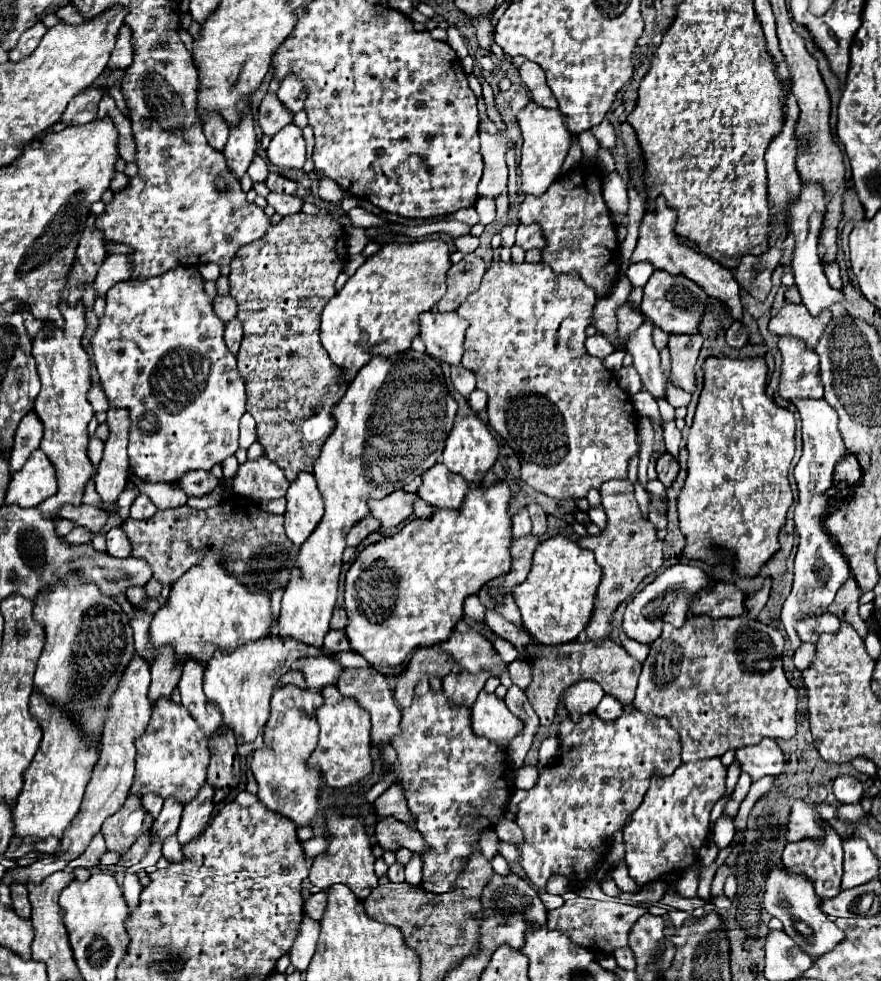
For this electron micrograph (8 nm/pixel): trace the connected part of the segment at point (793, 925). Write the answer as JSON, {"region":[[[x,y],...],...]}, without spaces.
{"region":[[[772,868],[766,878],[764,908],[772,916],[782,920],[784,932],[800,946],[800,950],[804,950],[814,960],[834,950],[834,946],[844,940],[844,932],[834,922],[830,922],[830,918],[818,908],[812,882],[804,882],[804,878],[788,878],[788,874],[784,874],[782,868]]]}

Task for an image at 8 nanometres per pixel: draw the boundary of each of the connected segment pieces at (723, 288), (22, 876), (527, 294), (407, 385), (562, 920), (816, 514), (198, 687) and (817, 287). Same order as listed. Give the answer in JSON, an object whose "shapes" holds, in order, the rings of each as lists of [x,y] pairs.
{"shapes":[[[[658,198],[656,212],[646,212],[644,218],[642,218],[640,238],[638,238],[636,250],[630,256],[630,260],[624,260],[622,266],[618,268],[620,276],[624,276],[626,270],[628,270],[628,266],[634,264],[634,262],[642,262],[642,260],[652,262],[660,270],[668,270],[670,274],[682,274],[682,276],[690,278],[692,282],[696,282],[698,286],[702,286],[704,292],[710,298],[718,298],[730,310],[730,314],[732,314],[734,320],[742,320],[742,312],[744,310],[742,310],[742,304],[740,304],[740,286],[736,284],[732,272],[726,270],[724,266],[720,266],[718,262],[714,262],[712,258],[702,256],[700,252],[694,252],[692,248],[688,248],[686,244],[682,244],[678,240],[678,236],[674,234],[674,224],[676,224],[676,212],[666,206],[664,198]]],[[[134,656],[132,662],[126,666],[120,684],[116,688],[116,692],[110,698],[108,704],[108,718],[104,724],[104,732],[102,732],[102,750],[100,750],[100,760],[94,766],[92,772],[92,780],[86,786],[86,794],[80,806],[80,812],[74,816],[72,824],[68,826],[68,830],[64,832],[64,838],[60,840],[60,848],[52,858],[40,856],[32,866],[28,868],[18,868],[12,872],[6,872],[4,882],[12,884],[12,882],[40,882],[44,878],[48,878],[50,874],[54,874],[56,870],[64,870],[66,864],[74,858],[78,858],[86,846],[90,844],[92,836],[96,832],[100,832],[102,822],[116,814],[130,792],[132,786],[132,778],[134,778],[134,758],[136,758],[136,748],[134,748],[134,740],[146,730],[150,714],[152,714],[152,706],[148,702],[148,686],[150,686],[150,664],[140,658]]],[[[492,262],[490,268],[486,270],[482,284],[476,292],[468,294],[468,298],[460,304],[456,310],[462,318],[470,320],[470,328],[466,330],[466,340],[464,340],[464,356],[462,356],[462,366],[474,370],[478,388],[488,394],[488,416],[490,416],[490,426],[512,446],[516,456],[520,458],[520,478],[532,486],[534,490],[550,496],[550,498],[584,498],[590,488],[600,488],[608,480],[624,480],[628,474],[628,462],[630,458],[638,452],[638,416],[634,412],[634,406],[630,402],[630,396],[618,386],[616,376],[604,368],[600,358],[592,358],[586,348],[586,328],[592,322],[592,312],[596,306],[598,298],[596,292],[580,278],[578,272],[566,272],[566,274],[556,274],[550,266],[542,264],[530,264],[530,262]]],[[[402,352],[392,358],[374,356],[350,382],[342,400],[334,406],[336,428],[332,436],[322,446],[322,452],[314,464],[314,476],[318,482],[318,490],[324,494],[326,512],[320,526],[310,534],[310,538],[300,546],[294,570],[290,572],[290,582],[286,586],[280,610],[280,634],[286,638],[296,638],[306,642],[308,646],[322,648],[322,638],[330,630],[328,620],[332,616],[332,608],[336,604],[338,578],[342,570],[342,552],[346,548],[346,534],[354,524],[370,514],[368,500],[382,500],[388,494],[404,488],[416,476],[430,470],[436,462],[442,462],[444,442],[452,430],[452,422],[456,418],[456,400],[450,396],[440,364],[428,356],[418,360],[422,354],[418,352]]],[[[572,898],[556,910],[548,910],[548,928],[560,930],[572,938],[572,942],[590,948],[596,954],[612,954],[618,948],[628,946],[628,934],[632,924],[644,914],[644,906],[628,906],[616,898],[592,900],[592,898]]],[[[794,398],[790,402],[798,408],[802,416],[802,440],[804,440],[802,458],[794,468],[794,478],[796,478],[798,494],[800,494],[796,512],[794,512],[794,524],[800,536],[800,544],[798,544],[798,554],[794,560],[794,588],[782,606],[780,618],[788,632],[788,640],[792,642],[792,648],[798,648],[802,642],[796,638],[794,624],[800,618],[826,612],[838,588],[850,576],[850,566],[846,558],[836,548],[832,538],[824,532],[824,516],[828,512],[828,498],[824,496],[824,492],[832,486],[834,466],[844,458],[844,454],[848,454],[848,450],[844,450],[844,440],[840,438],[840,432],[838,432],[838,414],[826,400]]],[[[196,660],[184,662],[184,674],[178,684],[178,690],[182,694],[182,706],[186,706],[192,714],[192,718],[202,726],[206,736],[216,730],[222,722],[220,708],[216,708],[202,690],[202,676],[204,676],[204,666]]],[[[810,182],[810,184],[802,184],[798,196],[794,198],[792,206],[790,206],[790,234],[796,240],[794,246],[794,258],[792,258],[792,270],[794,270],[794,278],[796,278],[796,286],[802,294],[804,306],[808,308],[808,312],[812,316],[820,314],[824,308],[830,308],[832,304],[842,302],[842,294],[840,290],[830,288],[824,270],[822,270],[822,260],[818,256],[818,236],[820,236],[820,226],[826,214],[826,196],[824,196],[824,188],[820,188],[818,182]]]]}

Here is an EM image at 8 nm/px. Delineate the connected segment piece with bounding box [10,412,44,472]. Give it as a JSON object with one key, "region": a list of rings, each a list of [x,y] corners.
{"region":[[[28,412],[14,434],[14,444],[10,452],[10,466],[14,472],[18,472],[28,460],[28,456],[40,448],[42,434],[44,434],[44,426],[40,418],[34,412]]]}

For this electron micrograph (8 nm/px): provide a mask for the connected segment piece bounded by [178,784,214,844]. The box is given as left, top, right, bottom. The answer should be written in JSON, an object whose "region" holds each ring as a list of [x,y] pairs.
{"region":[[[204,784],[204,788],[200,788],[198,796],[188,802],[184,806],[184,814],[182,814],[182,822],[178,828],[178,840],[180,844],[188,844],[196,834],[200,834],[200,830],[204,830],[204,826],[208,824],[214,804],[214,788],[210,784]]]}

